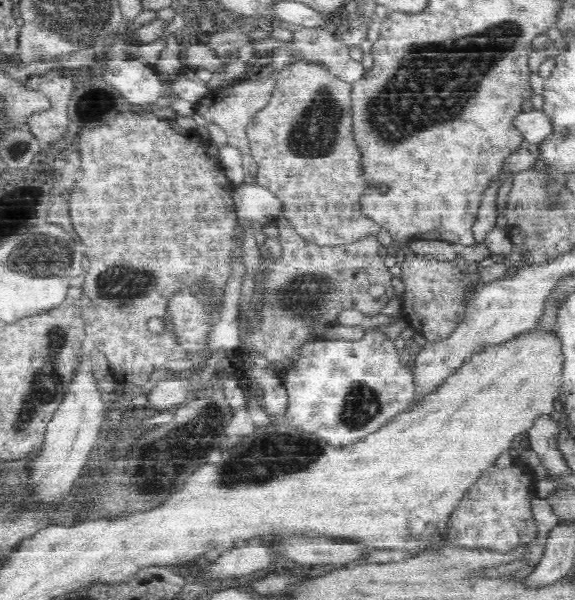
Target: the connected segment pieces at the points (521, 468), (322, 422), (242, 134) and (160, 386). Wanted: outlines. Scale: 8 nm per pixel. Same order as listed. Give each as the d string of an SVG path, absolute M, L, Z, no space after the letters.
M513 463L506 468L492 465L481 473L482 476L465 492L458 506L450 513L447 540L456 546L485 548L501 553L534 540L538 531L530 500L537 496L537 480L532 468L522 463Z
M366 329L364 336L357 341L310 341L300 348L298 356L289 361L280 376L288 396L288 407L281 420L294 428L318 435L335 447L350 446L367 438L408 410L415 400L413 372L406 364L402 364L396 346L386 334L382 334L382 330Z
M274 70L272 74L258 78L253 82L231 82L229 86L218 87L210 91L210 97L204 97L196 102L196 112L202 118L205 118L208 123L219 126L228 137L227 145L236 148L239 154L243 156L251 156L251 148L247 139L247 126L252 118L260 112L260 109L267 105L267 102L272 99L272 91L274 90L277 76L280 70Z
M164 376L164 380L158 381L150 390L145 404L146 409L171 411L176 408L177 405L181 405L182 402L186 402L186 396L190 394L190 378L172 378L172 376Z

